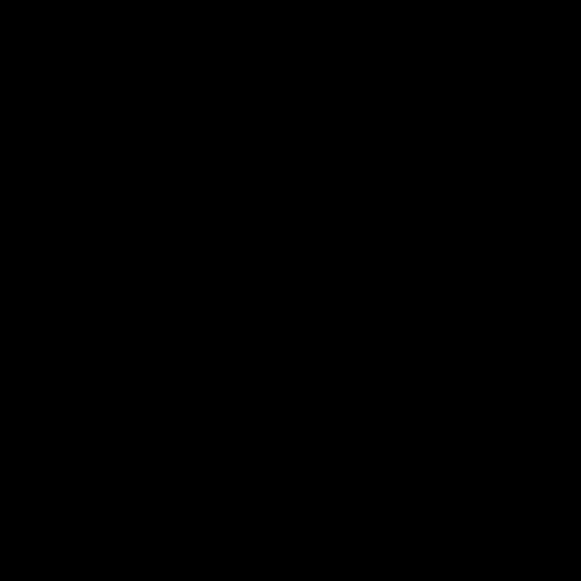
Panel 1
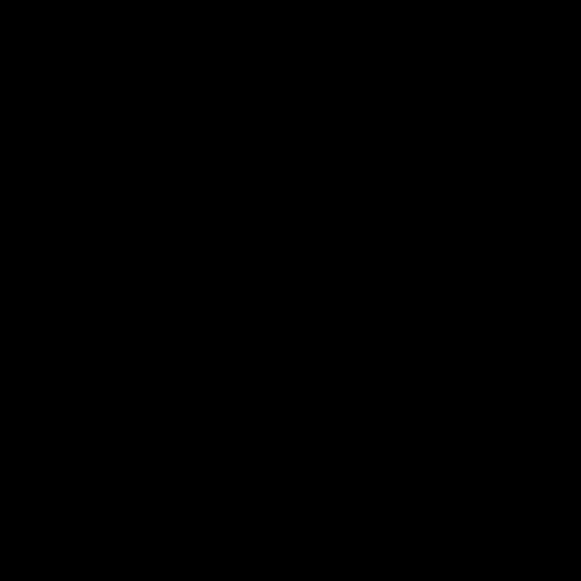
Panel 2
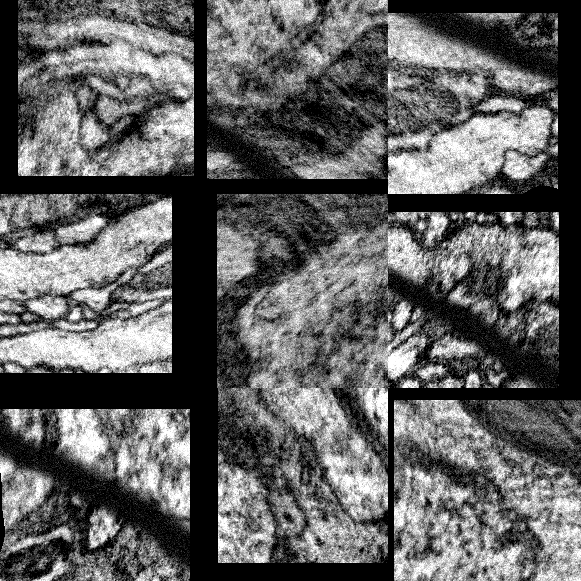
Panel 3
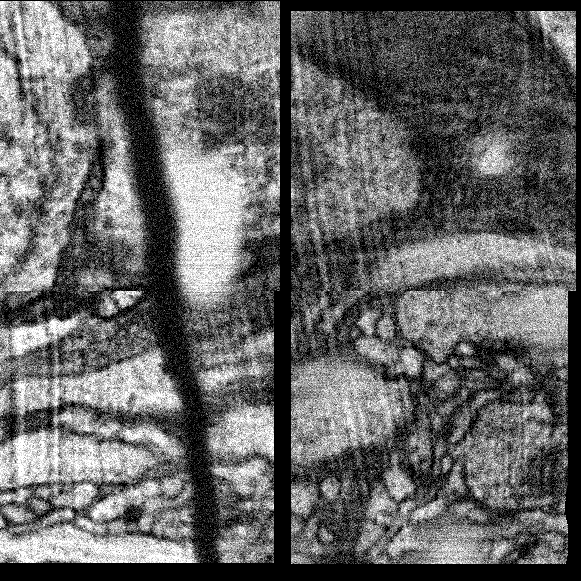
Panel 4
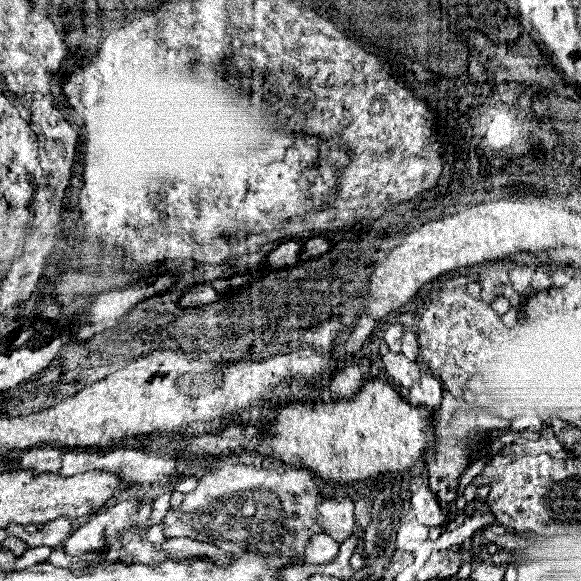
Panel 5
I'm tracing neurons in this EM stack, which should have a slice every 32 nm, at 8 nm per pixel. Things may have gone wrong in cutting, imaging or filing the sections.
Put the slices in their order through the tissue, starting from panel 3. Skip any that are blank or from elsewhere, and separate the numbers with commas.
3, 4, 5

